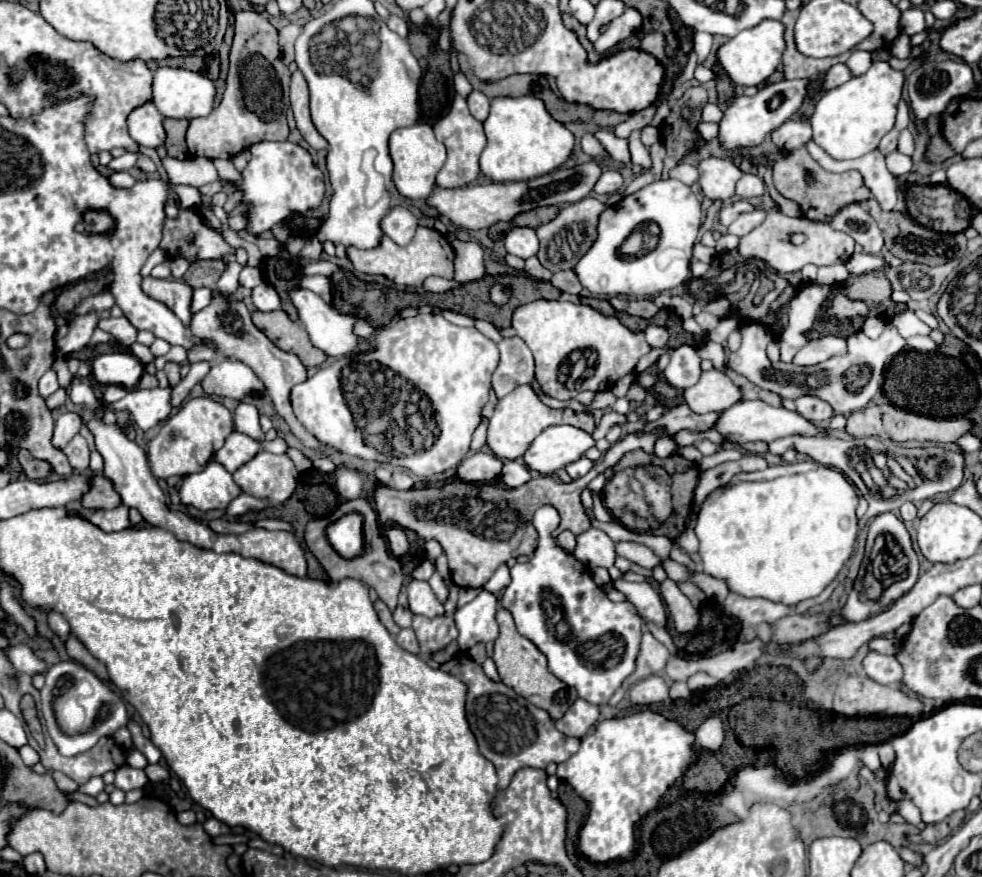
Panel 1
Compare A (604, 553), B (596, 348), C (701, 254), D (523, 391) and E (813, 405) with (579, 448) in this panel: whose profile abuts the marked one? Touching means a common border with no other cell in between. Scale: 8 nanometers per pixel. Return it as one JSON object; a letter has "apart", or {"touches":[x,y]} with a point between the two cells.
{"A":"apart","B":"apart","C":"apart","D":{"touches":[553,425]},"E":"apart"}

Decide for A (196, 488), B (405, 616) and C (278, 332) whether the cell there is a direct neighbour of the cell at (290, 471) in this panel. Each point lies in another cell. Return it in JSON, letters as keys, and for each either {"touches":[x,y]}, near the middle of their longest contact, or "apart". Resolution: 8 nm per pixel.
{"A":{"touches":[235,483]},"B":"apart","C":"apart"}

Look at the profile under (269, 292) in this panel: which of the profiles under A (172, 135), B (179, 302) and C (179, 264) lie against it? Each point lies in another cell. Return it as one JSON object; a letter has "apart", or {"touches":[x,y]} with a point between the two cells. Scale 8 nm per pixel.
{"A":"apart","B":"apart","C":"apart"}

